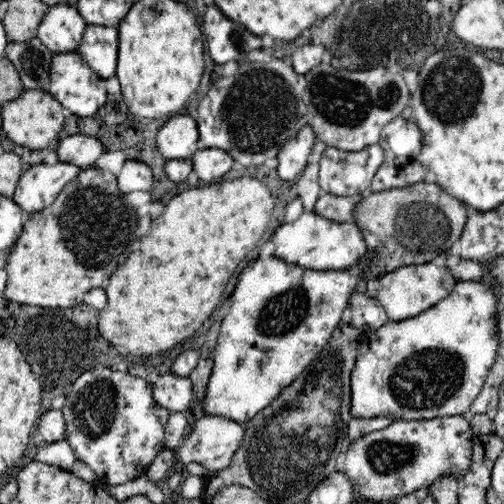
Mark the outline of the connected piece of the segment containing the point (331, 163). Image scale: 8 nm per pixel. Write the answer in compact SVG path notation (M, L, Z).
M379 143L370 145L359 151L343 151L326 146L319 160L319 185L322 192L336 196L353 196L354 194L369 195L370 182L384 160L384 151Z

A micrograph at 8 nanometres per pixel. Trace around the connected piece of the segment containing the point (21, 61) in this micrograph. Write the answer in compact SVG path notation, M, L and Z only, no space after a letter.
M37 36L26 42L9 41L4 56L14 63L24 90L48 91L50 65L54 55Z

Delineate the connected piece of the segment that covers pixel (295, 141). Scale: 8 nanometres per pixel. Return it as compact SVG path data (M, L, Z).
M306 125L300 132L296 132L292 139L288 140L277 154L276 170L279 178L292 182L299 178L309 164L306 158L310 156L316 139L312 127Z

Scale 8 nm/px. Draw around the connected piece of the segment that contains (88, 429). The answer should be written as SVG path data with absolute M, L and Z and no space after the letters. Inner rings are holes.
M108 368L84 372L75 380L72 392L67 395L66 405L61 410L66 424L65 439L73 448L77 460L88 464L97 478L103 478L112 486L130 482L147 472L154 456L166 447L166 422L173 414L157 404L153 398L152 384L146 379L130 376L126 372L112 372Z

